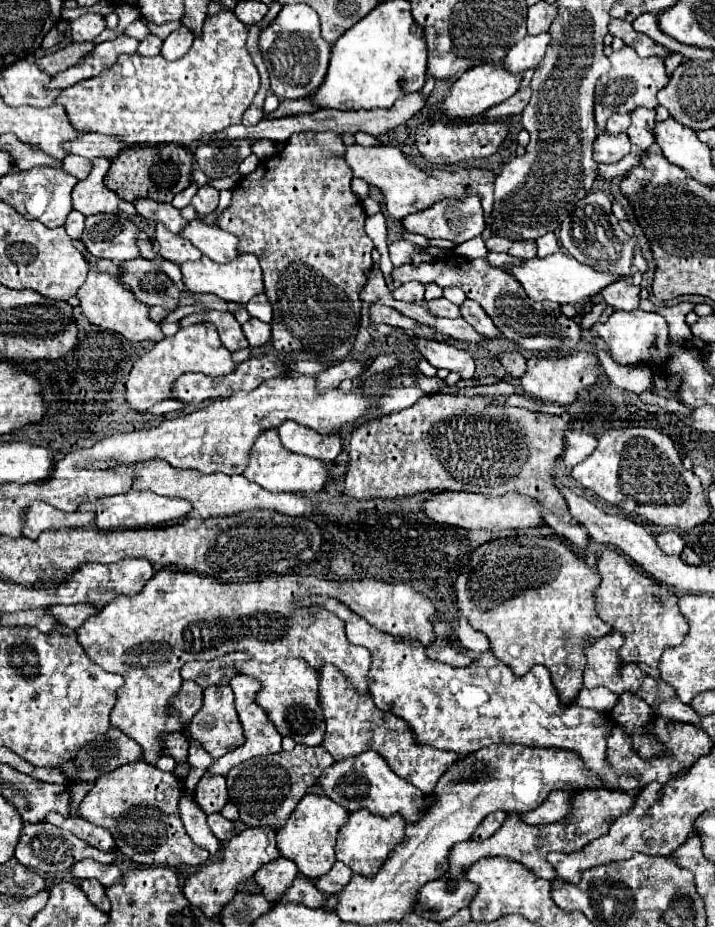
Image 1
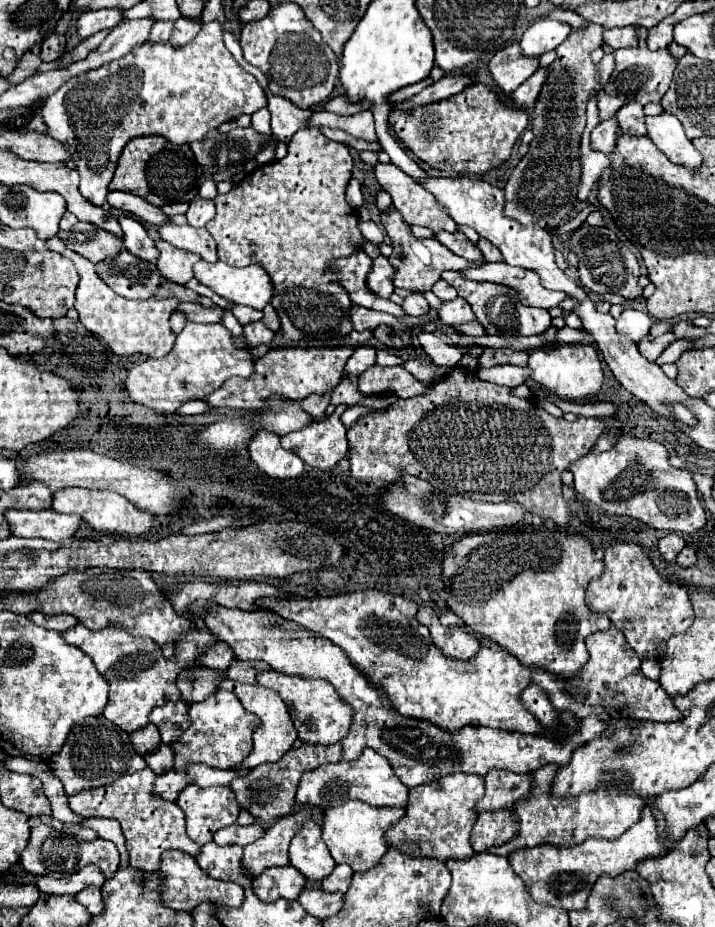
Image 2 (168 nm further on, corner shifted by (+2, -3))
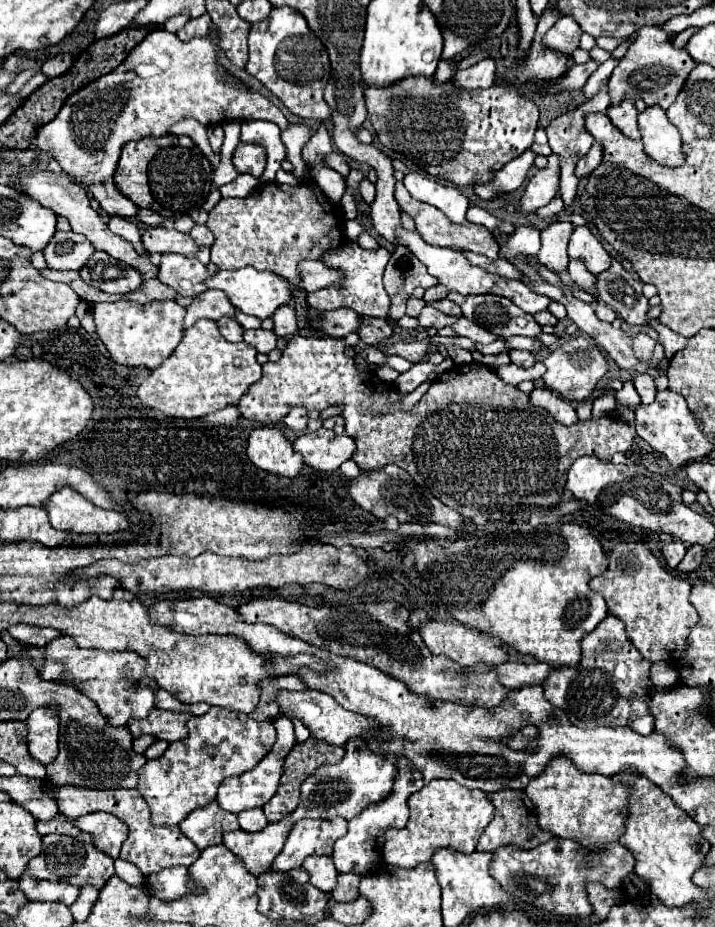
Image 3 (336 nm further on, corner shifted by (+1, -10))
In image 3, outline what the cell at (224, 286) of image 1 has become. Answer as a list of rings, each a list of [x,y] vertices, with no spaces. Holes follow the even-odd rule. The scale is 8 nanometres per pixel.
[[[243,267],[237,271],[219,271],[217,275],[207,279],[207,287],[209,289],[221,289],[221,291],[229,293],[231,303],[239,311],[243,311],[247,315],[255,315],[259,319],[271,317],[275,313],[275,309],[279,309],[281,305],[285,305],[293,299],[291,285],[281,275],[271,273],[271,271],[257,271],[253,267]]]

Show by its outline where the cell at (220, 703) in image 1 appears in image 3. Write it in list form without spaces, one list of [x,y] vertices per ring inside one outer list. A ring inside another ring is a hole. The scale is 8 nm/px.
[[[211,707],[209,713],[193,717],[187,729],[187,739],[171,743],[161,757],[139,769],[137,791],[149,805],[153,825],[177,825],[191,811],[215,801],[221,781],[253,769],[271,751],[277,737],[273,721],[253,721],[245,713],[223,707]]]

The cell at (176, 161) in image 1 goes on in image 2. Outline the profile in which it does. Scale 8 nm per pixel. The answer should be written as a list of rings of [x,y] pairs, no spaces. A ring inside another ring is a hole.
[[[142,136],[126,144],[120,154],[110,190],[136,194],[156,206],[166,202],[190,202],[198,194],[198,162],[188,144],[172,144],[162,136]]]

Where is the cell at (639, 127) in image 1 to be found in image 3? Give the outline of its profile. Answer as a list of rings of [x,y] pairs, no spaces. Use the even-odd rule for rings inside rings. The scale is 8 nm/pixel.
[[[623,99],[619,105],[613,105],[607,109],[609,119],[613,125],[629,139],[639,139],[639,129],[637,129],[637,109],[631,99]]]

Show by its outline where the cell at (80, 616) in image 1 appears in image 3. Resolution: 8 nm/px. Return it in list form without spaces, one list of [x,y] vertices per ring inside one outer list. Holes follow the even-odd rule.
[[[23,623],[7,627],[7,633],[9,633],[11,637],[15,637],[17,641],[21,641],[23,645],[35,645],[35,647],[43,647],[43,645],[47,645],[49,641],[53,641],[55,637],[61,635],[57,629],[23,625]]]

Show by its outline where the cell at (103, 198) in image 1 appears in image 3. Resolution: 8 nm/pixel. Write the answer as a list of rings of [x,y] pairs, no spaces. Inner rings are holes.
[[[157,29],[155,33],[151,33],[151,37],[147,37],[147,41],[143,41],[143,45],[137,45],[115,71],[79,89],[79,93],[73,93],[63,105],[63,109],[57,113],[57,117],[51,123],[43,125],[43,129],[39,129],[39,137],[35,139],[35,145],[41,151],[47,151],[51,157],[55,157],[69,177],[89,187],[91,183],[113,177],[121,147],[127,141],[143,139],[149,135],[151,137],[165,135],[173,123],[177,123],[187,115],[195,117],[203,125],[221,125],[231,119],[243,119],[243,121],[265,119],[277,123],[281,131],[287,129],[289,121],[285,119],[281,109],[277,109],[267,97],[263,97],[257,91],[247,91],[243,85],[219,81],[223,67],[215,59],[215,49],[217,49],[215,43],[209,41],[207,37],[181,41],[177,35]]]

